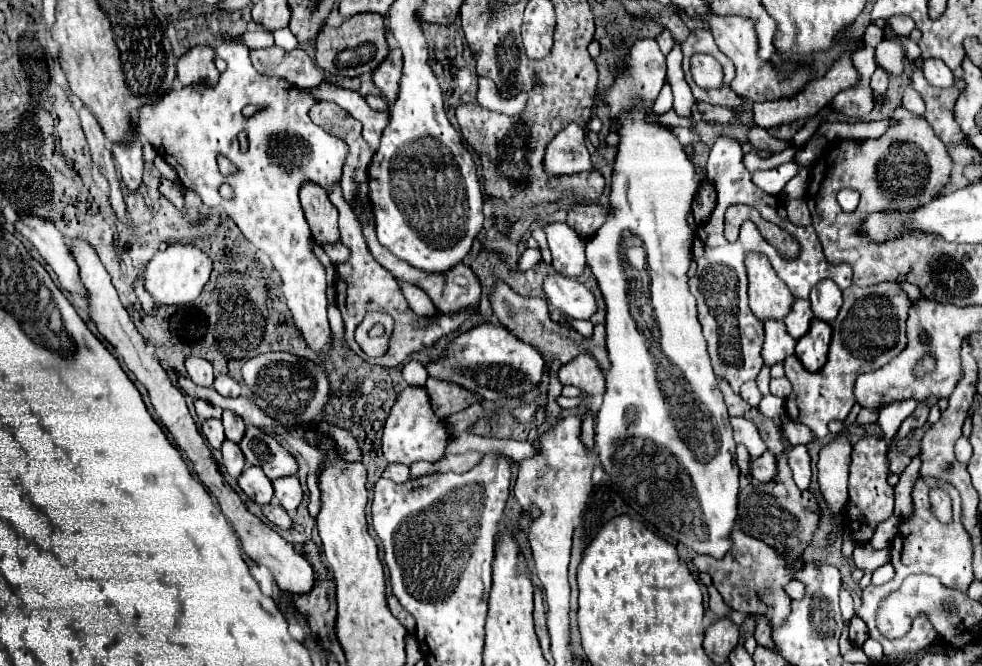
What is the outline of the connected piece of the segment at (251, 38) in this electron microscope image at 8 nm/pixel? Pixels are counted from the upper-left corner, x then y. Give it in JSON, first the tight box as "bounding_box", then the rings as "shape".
{"bounding_box":[228,28,274,49],"shape":[[[262,28],[256,31],[232,36],[228,41],[241,43],[250,49],[267,48],[274,45],[274,38],[272,33]]]}

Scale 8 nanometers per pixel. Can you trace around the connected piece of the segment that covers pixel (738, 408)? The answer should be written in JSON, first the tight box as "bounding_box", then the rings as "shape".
{"bounding_box":[718,377,818,559],"shape":[[[718,377],[718,387],[720,387],[720,391],[724,395],[724,401],[726,401],[726,407],[728,407],[728,411],[732,411],[732,415],[738,415],[738,417],[744,417],[744,419],[750,419],[750,421],[756,423],[756,427],[762,435],[762,441],[768,443],[768,451],[772,451],[776,455],[776,463],[778,463],[778,473],[774,475],[774,479],[770,483],[756,485],[756,487],[748,489],[750,493],[740,493],[736,527],[742,529],[746,535],[764,541],[770,547],[778,547],[778,549],[788,551],[790,559],[796,559],[798,555],[802,555],[808,541],[812,539],[812,533],[816,531],[818,503],[816,503],[816,499],[810,491],[800,491],[794,485],[792,471],[788,467],[786,445],[782,443],[780,431],[778,431],[778,425],[774,423],[774,419],[758,415],[758,409],[754,411],[752,407],[748,407],[742,397],[734,395],[734,391],[730,389],[730,383],[726,383],[726,379]]]}

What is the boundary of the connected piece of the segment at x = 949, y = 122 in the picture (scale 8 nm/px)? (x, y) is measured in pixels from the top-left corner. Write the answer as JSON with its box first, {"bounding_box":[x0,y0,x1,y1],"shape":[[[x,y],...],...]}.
{"bounding_box":[912,69,966,143],"shape":[[[922,69],[914,71],[912,75],[912,87],[922,95],[924,103],[926,103],[926,121],[930,123],[930,127],[934,129],[934,133],[944,141],[944,143],[962,143],[966,141],[966,137],[962,135],[958,123],[954,123],[954,101],[958,99],[958,91],[954,91],[954,87],[948,89],[938,89],[932,87],[924,75]]]}

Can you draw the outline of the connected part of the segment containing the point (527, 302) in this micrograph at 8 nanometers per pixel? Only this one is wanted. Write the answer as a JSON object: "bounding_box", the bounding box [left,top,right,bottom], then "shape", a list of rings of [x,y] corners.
{"bounding_box":[490,283,610,395],"shape":[[[498,283],[498,285],[496,285],[496,291],[490,295],[490,301],[492,301],[494,315],[498,317],[498,321],[500,321],[510,333],[514,333],[518,341],[526,341],[528,345],[534,345],[534,349],[538,349],[538,353],[544,355],[546,369],[544,369],[542,381],[540,381],[540,385],[538,385],[538,395],[546,393],[546,389],[548,389],[548,381],[550,381],[550,365],[552,365],[554,361],[568,363],[568,361],[572,361],[574,357],[578,357],[578,355],[582,355],[582,353],[590,353],[590,355],[598,361],[600,371],[602,371],[602,373],[608,371],[610,361],[608,361],[608,355],[606,355],[606,339],[604,339],[602,329],[594,329],[594,335],[592,335],[590,339],[588,339],[588,337],[554,335],[554,325],[552,325],[552,321],[548,321],[548,325],[540,325],[540,315],[546,313],[546,309],[540,311],[542,299],[538,299],[538,297],[534,297],[534,299],[520,297],[520,295],[516,295],[506,283]]]}

